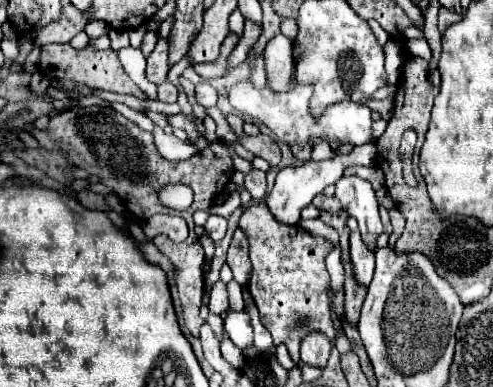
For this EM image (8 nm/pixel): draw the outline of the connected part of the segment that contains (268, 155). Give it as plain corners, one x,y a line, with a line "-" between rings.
256,135
256,137
244,137
240,139
240,143
246,149
260,149
260,157
270,161
270,167
276,167
280,163
280,147
276,145
274,139
270,139
268,135

